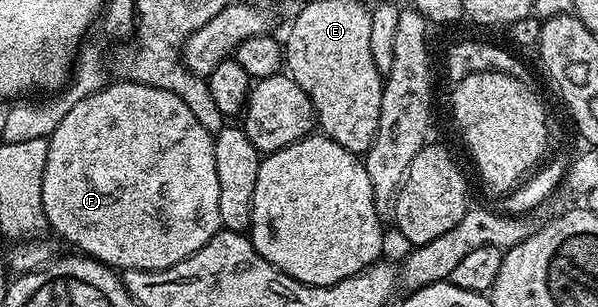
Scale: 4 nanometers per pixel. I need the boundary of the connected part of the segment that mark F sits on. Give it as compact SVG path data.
M128 80L110 81L99 92L79 100L63 120L59 120L59 128L49 135L47 148L47 166L43 168L43 212L49 221L49 230L57 233L65 242L74 246L74 251L102 262L104 266L116 268L118 271L127 270L162 270L171 268L187 256L199 252L211 236L222 229L219 216L219 172L215 172L215 148L213 147L214 135L199 120L195 120L191 108L179 100L169 90L155 88L148 82L131 82Z

